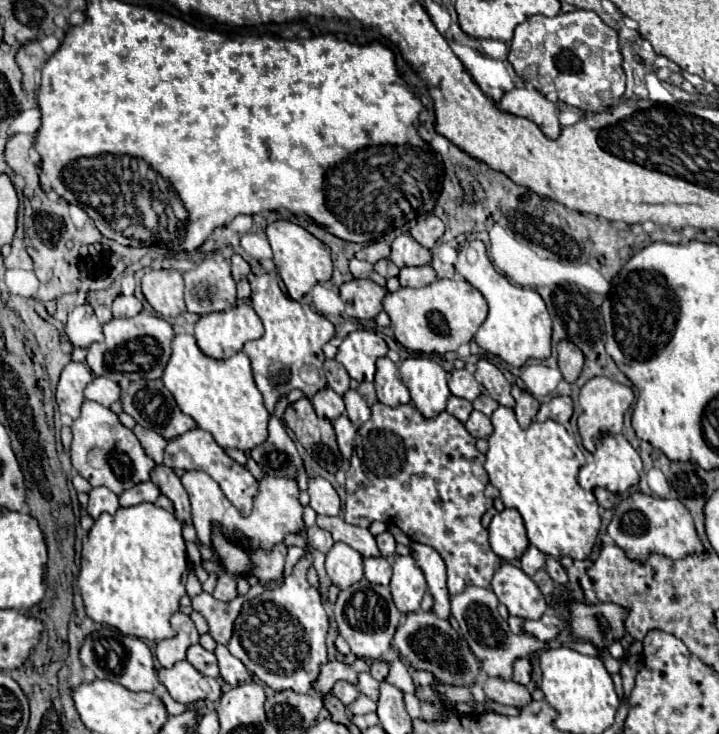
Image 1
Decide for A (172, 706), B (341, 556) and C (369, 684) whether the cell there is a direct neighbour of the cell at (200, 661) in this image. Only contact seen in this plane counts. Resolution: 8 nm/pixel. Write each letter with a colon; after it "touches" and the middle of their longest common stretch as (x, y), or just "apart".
A: apart
B: apart
C: apart

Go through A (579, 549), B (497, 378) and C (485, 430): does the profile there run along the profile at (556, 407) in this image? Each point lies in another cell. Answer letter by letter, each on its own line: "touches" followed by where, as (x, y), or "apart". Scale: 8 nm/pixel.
A: touches (551, 420)
B: apart
C: apart

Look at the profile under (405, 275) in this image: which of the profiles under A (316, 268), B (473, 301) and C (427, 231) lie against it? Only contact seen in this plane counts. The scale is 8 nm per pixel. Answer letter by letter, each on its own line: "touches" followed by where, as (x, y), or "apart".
A: apart
B: touches (420, 286)
C: apart

